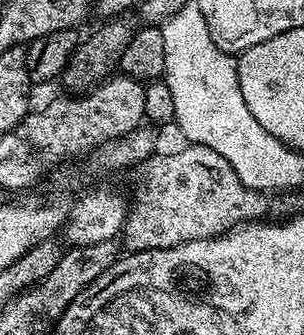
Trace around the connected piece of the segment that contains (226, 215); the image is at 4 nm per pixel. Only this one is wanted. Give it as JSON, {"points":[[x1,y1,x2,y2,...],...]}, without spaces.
{"points":[[205,145,183,146,177,153,164,153,153,155,144,162,142,172,145,181,136,189,136,198,127,210,124,219,122,238,124,237,125,250,139,251,141,249,169,249,183,241,206,239,216,237,219,233,236,228,246,221,258,221,267,218,268,197,267,192,251,189,241,183,238,175,234,175,234,167,218,155,218,151,210,151]]}

